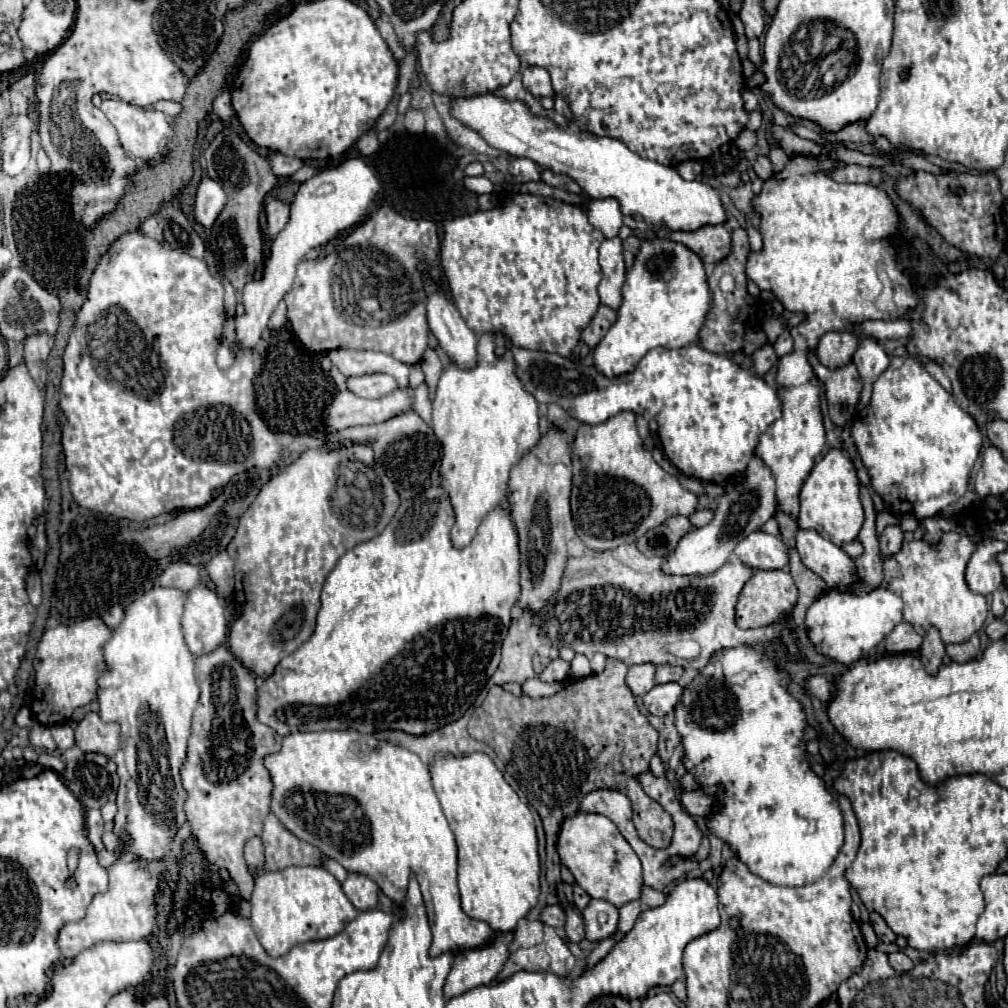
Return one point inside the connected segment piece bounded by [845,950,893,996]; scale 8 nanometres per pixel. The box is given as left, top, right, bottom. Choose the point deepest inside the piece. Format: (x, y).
(876, 965)

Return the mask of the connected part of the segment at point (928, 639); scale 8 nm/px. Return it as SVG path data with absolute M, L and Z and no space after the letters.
M937 628L927 630L927 636L925 636L925 640L919 648L919 656L921 656L921 662L923 662L925 670L929 674L935 674L939 664L943 662L943 656L945 656L945 644L941 642Z

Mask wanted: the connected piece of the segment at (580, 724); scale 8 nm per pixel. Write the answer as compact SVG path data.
M607 658L607 666L601 674L573 680L559 694L549 698L513 696L501 686L493 686L483 706L477 708L469 720L469 734L495 748L507 772L517 780L525 800L543 820L547 836L545 866L551 894L557 894L557 886L561 884L561 864L555 852L559 824L579 810L581 800L589 792L601 786L617 788L631 798L635 812L633 822L643 842L653 848L665 848L671 842L671 816L651 800L637 782L639 774L650 770L659 734L639 712L635 696L625 684L625 676L627 666L615 658Z

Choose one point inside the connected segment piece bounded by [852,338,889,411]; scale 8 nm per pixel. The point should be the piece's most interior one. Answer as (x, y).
(870, 359)

